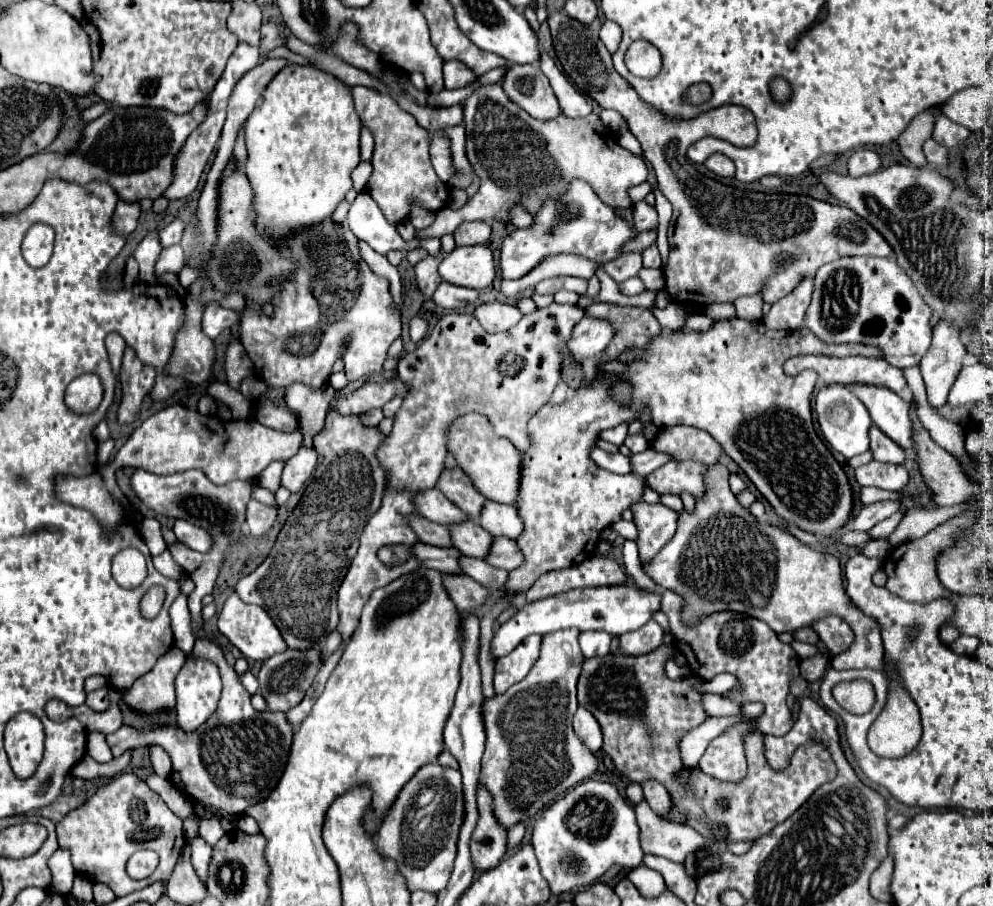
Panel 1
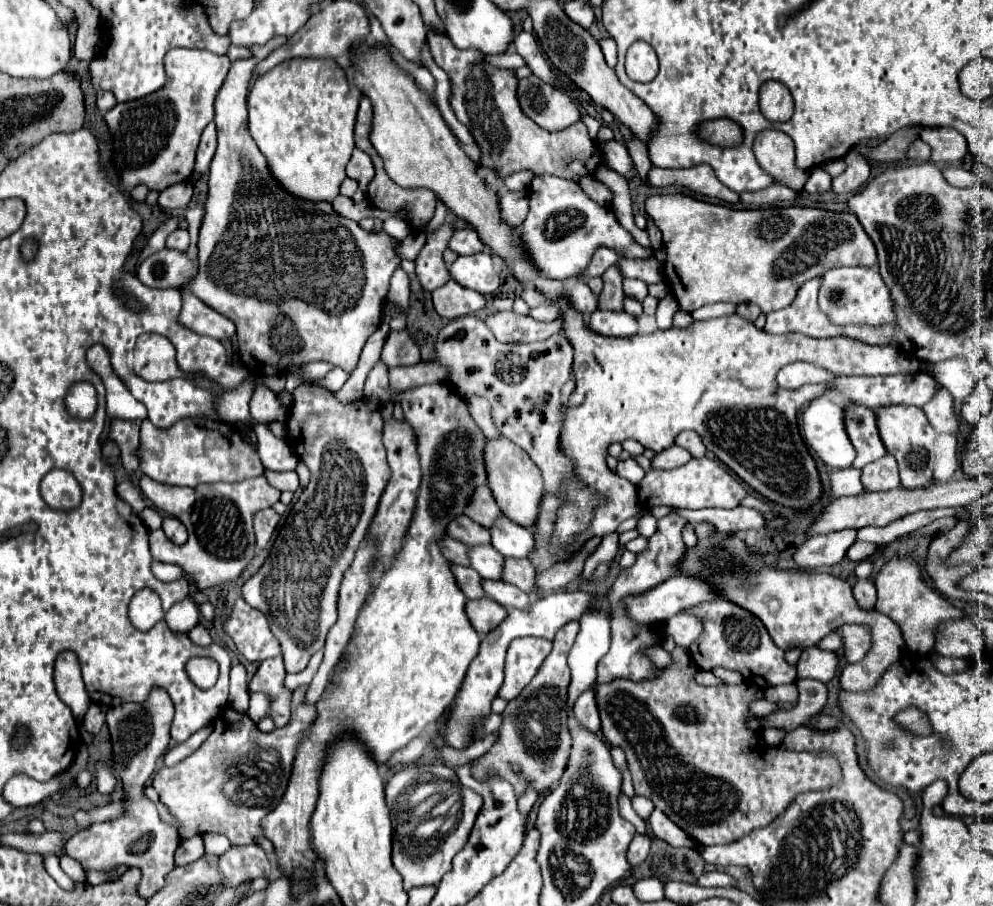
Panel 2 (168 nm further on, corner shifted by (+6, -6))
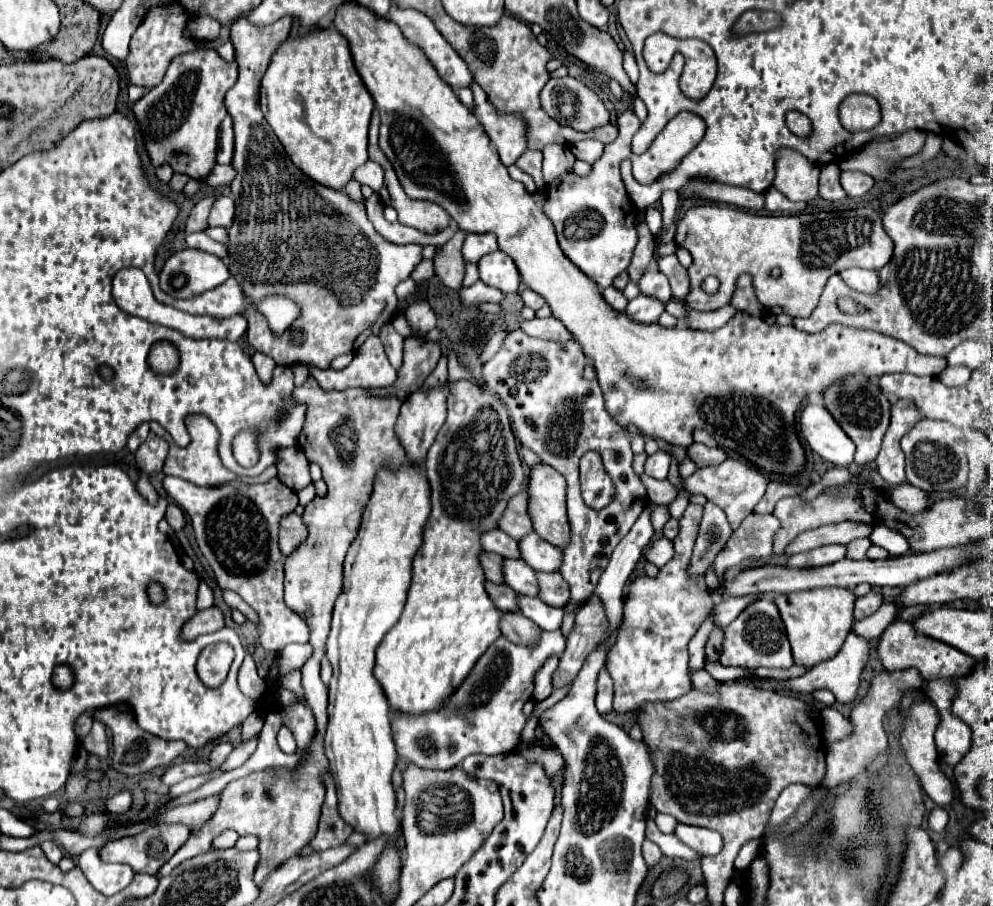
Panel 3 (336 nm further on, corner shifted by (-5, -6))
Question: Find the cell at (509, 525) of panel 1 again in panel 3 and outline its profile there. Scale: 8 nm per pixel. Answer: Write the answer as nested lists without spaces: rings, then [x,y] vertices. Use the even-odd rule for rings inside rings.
[[[536,533],[526,535],[524,539],[520,539],[520,553],[522,553],[522,559],[534,571],[552,573],[552,571],[560,569],[562,551],[556,549],[554,545],[550,545],[548,541],[540,539],[540,535],[536,535]]]

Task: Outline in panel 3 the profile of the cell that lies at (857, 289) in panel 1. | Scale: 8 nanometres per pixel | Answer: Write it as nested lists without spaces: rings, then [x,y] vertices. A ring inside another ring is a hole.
[[[844,269],[840,277],[848,287],[862,293],[876,293],[880,289],[878,273],[872,269]]]

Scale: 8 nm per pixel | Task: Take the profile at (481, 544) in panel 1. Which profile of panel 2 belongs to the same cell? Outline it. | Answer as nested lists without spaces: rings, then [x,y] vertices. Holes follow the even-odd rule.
[[[469,547],[467,551],[471,567],[483,577],[483,579],[501,579],[503,569],[503,555],[489,547]]]

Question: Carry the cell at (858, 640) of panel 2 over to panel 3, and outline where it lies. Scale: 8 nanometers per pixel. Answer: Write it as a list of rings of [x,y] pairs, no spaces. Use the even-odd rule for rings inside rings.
[[[896,621],[886,627],[886,631],[882,633],[880,643],[878,643],[878,655],[882,659],[882,665],[888,671],[916,669],[916,671],[920,671],[922,679],[926,679],[926,681],[940,679],[940,677],[952,677],[952,675],[968,675],[976,665],[976,661],[972,657],[954,649],[952,645],[946,645],[946,643],[940,643],[938,639],[916,633],[914,625],[908,621]]]

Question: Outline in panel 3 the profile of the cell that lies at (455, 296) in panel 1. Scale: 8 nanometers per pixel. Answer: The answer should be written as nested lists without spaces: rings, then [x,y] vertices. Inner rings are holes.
[[[478,281],[468,289],[460,289],[460,297],[462,297],[464,305],[478,305],[478,303],[484,303],[484,301],[500,303],[504,299],[504,293],[500,289],[494,289],[486,283]]]

